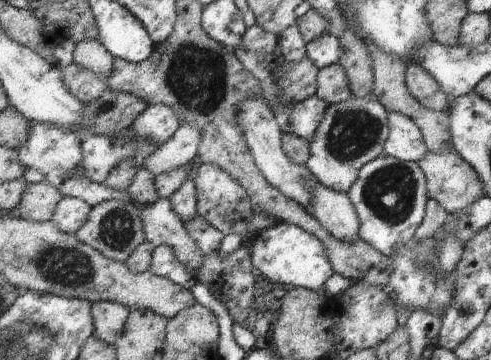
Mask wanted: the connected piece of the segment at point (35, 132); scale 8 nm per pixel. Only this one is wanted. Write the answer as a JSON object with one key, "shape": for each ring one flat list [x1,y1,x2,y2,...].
{"shape":[[29,121,29,136,16,148,19,162,24,168,23,179,27,183,52,184,63,197,83,199,90,207,99,203,120,200,131,201,128,193,109,188,105,183,94,183,87,178,84,169,81,141,65,127,41,121]]}

